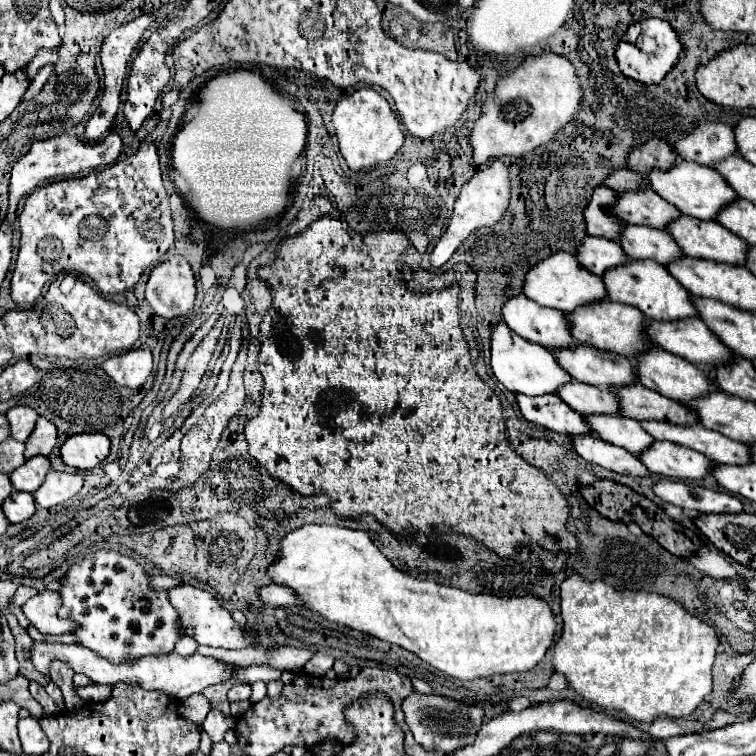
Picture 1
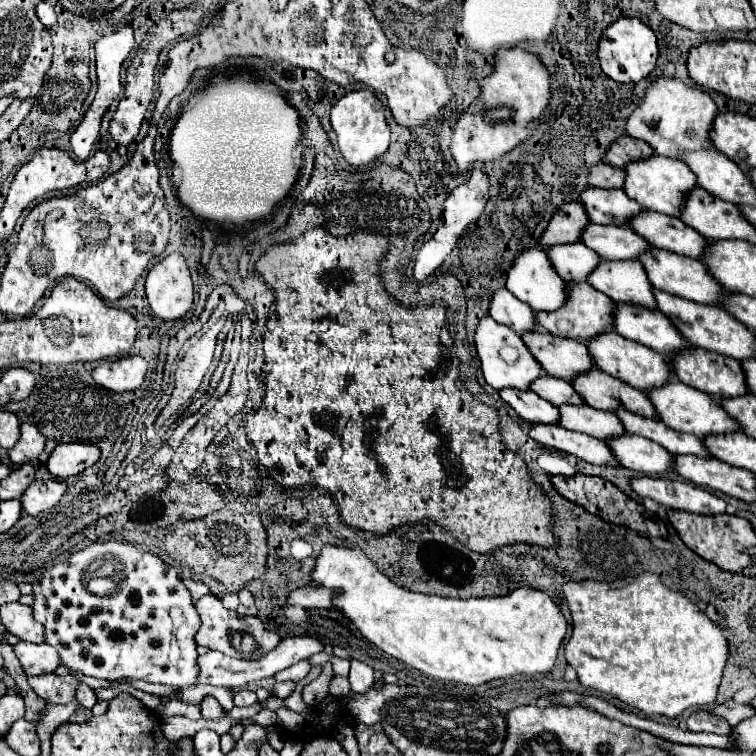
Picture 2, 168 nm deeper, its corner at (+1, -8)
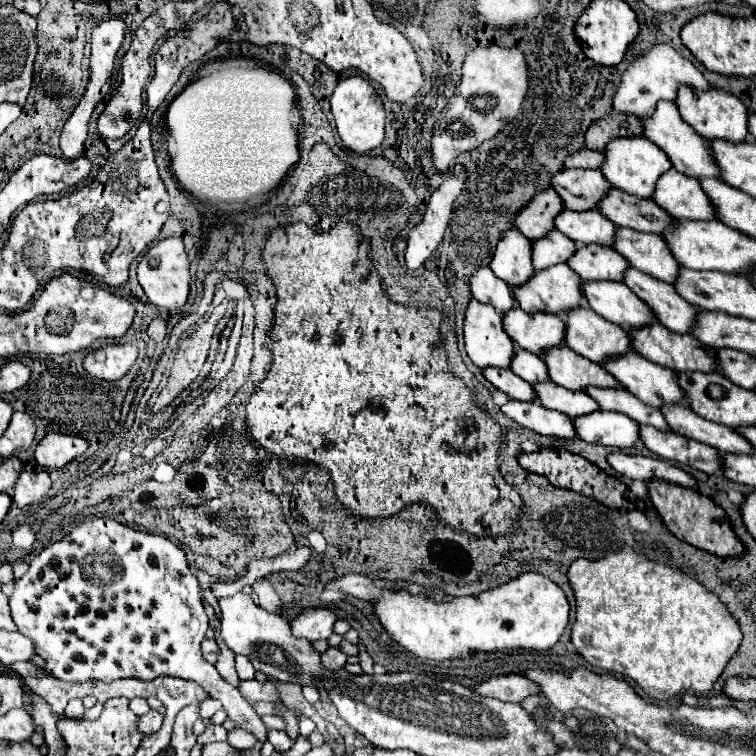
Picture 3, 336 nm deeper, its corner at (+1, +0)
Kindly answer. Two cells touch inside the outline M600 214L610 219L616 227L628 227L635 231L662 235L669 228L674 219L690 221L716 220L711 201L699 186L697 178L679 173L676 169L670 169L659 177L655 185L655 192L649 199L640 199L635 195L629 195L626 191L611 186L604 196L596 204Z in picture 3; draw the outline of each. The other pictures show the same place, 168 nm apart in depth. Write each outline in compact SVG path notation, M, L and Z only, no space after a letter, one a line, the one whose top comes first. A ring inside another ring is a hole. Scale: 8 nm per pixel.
M670 169L659 177L650 199L670 217L678 220L716 220L711 201L699 186L697 178Z
M613 186L604 192L596 209L616 227L657 235L662 235L674 220L650 198L640 199Z

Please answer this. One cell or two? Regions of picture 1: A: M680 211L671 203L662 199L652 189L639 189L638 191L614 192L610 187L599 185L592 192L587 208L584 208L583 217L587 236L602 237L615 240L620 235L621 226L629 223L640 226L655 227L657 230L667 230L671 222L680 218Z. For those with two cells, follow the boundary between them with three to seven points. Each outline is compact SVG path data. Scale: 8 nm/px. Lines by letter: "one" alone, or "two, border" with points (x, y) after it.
A: two, border (616, 192), (608, 209), (613, 216), (623, 223)

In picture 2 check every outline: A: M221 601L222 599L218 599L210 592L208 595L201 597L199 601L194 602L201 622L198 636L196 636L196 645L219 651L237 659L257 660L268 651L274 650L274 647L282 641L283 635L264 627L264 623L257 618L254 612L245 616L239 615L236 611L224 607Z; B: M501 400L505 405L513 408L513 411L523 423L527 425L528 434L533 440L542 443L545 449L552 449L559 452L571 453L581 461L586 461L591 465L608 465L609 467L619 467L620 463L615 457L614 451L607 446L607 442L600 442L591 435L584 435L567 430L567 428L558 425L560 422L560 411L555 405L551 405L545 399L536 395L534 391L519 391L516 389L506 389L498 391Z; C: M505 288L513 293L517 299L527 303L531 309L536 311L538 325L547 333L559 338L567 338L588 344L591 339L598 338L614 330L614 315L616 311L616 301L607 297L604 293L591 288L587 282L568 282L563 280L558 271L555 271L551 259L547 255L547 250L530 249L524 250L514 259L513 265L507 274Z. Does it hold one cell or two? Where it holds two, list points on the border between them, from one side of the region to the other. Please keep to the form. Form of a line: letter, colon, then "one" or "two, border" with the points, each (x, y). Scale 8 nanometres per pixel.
A: one
B: two, border (557, 424), (541, 423), (532, 424), (527, 427)
C: two, border (570, 282), (569, 297), (564, 305), (557, 310), (540, 310), (536, 312)

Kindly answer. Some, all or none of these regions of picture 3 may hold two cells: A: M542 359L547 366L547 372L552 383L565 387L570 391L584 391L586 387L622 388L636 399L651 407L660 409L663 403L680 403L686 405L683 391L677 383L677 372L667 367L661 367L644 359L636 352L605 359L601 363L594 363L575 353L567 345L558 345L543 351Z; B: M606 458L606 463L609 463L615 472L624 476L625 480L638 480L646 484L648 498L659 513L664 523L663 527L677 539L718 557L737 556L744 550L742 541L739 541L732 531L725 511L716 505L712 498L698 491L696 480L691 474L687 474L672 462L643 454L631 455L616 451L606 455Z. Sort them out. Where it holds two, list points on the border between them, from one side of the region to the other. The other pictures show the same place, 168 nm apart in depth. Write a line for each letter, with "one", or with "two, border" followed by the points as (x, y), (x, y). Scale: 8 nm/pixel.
A: two, border (600, 363), (618, 381), (621, 387)
B: two, border (645, 483), (650, 478), (661, 478), (668, 482), (696, 489)

